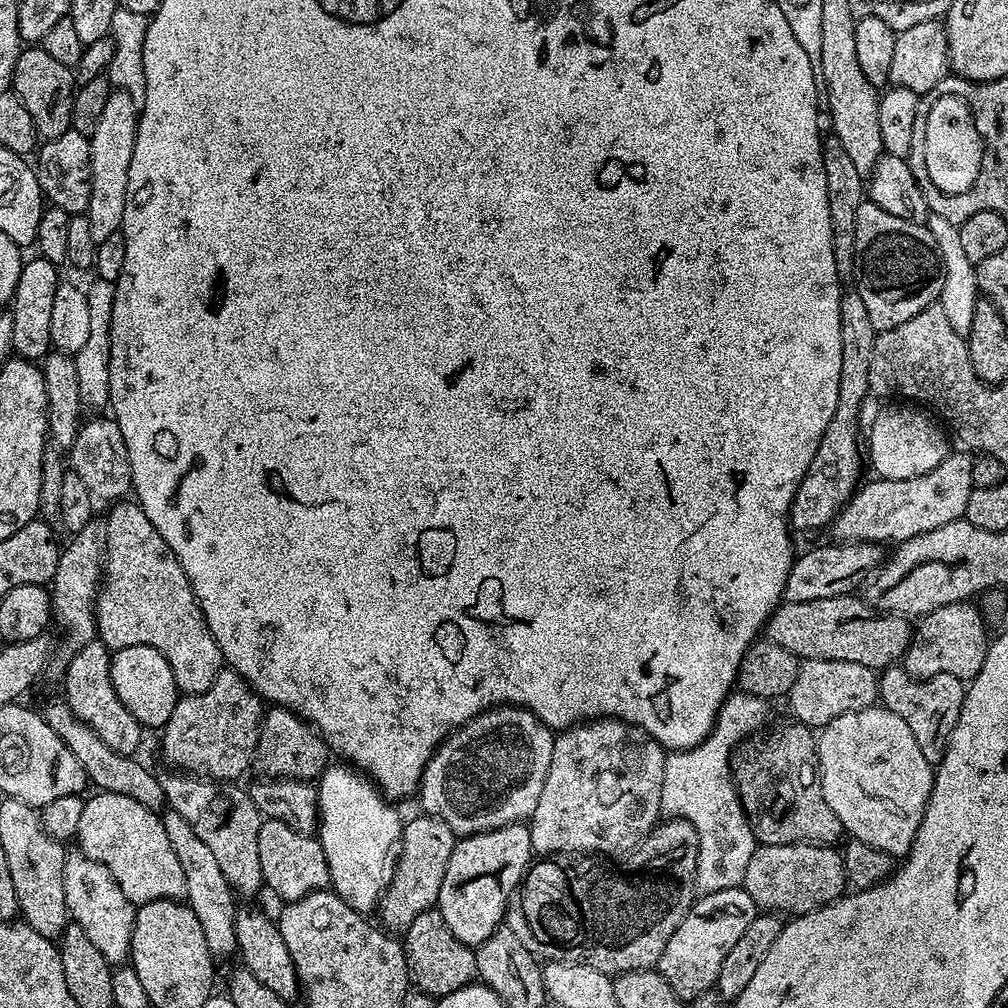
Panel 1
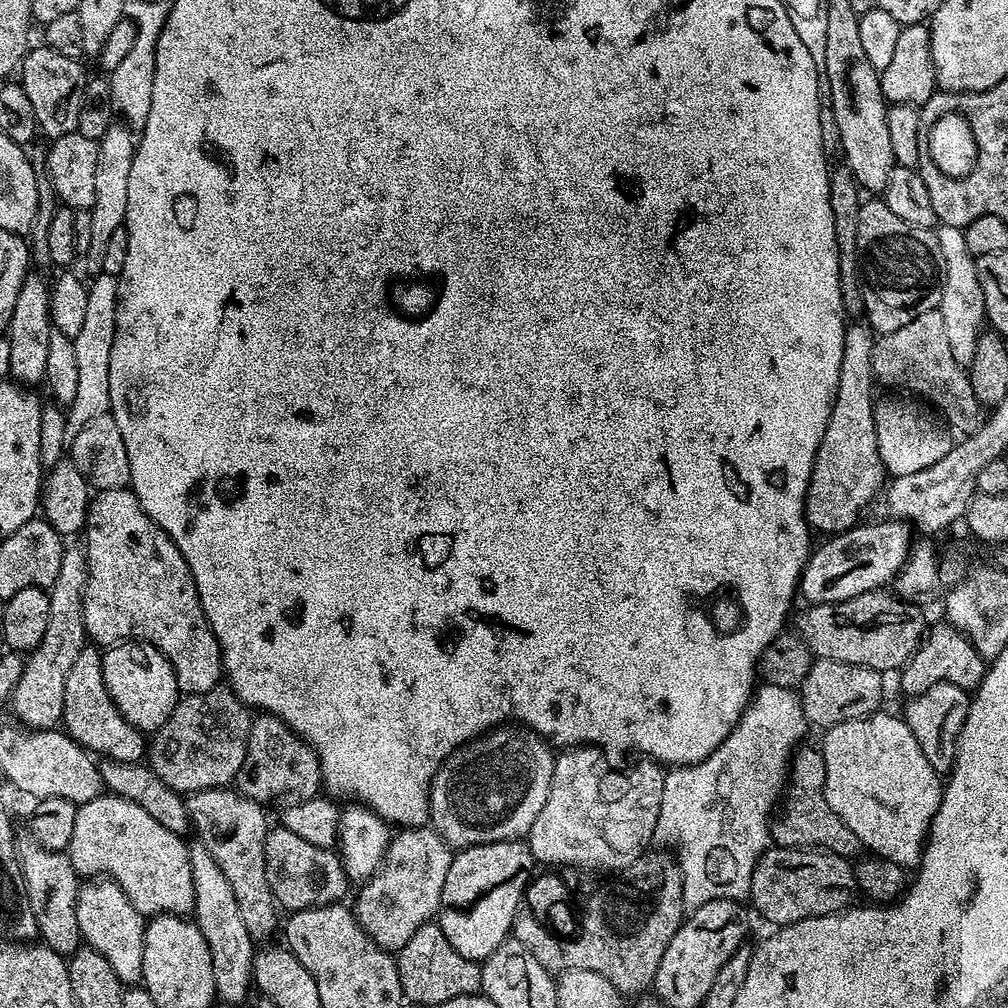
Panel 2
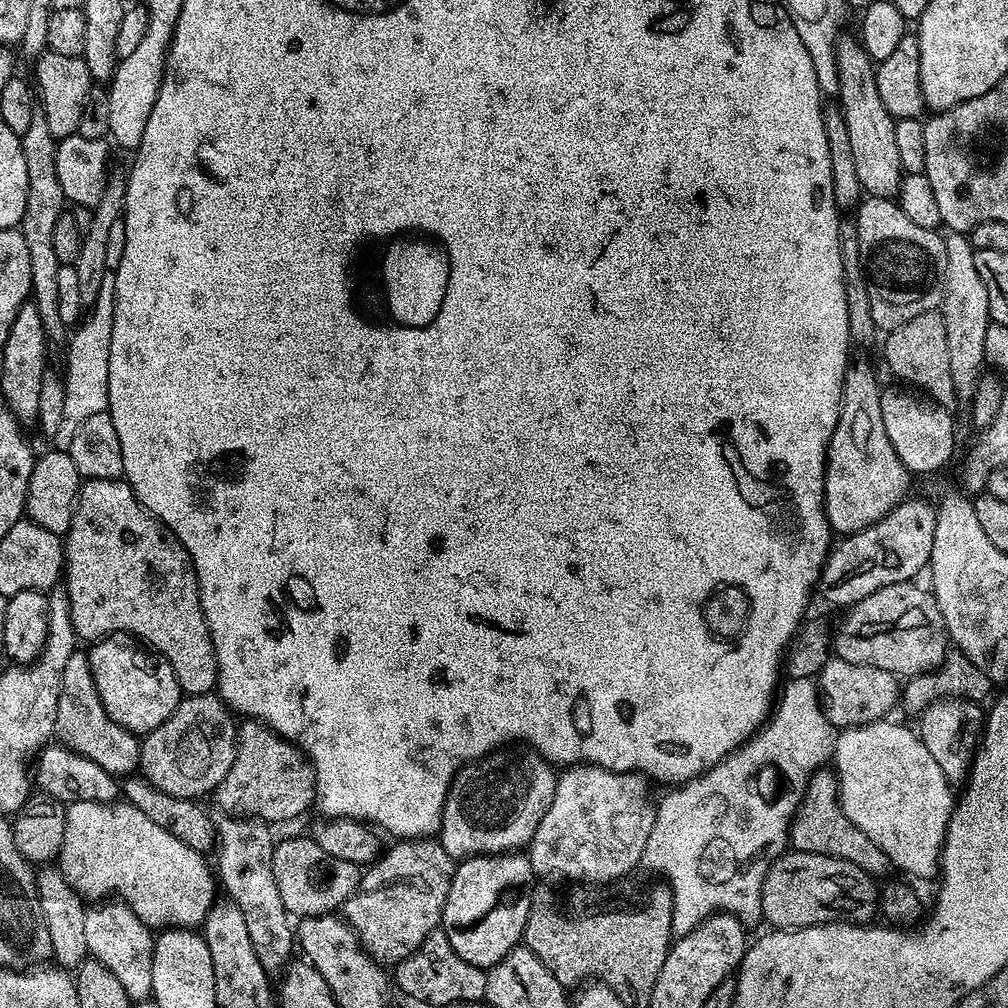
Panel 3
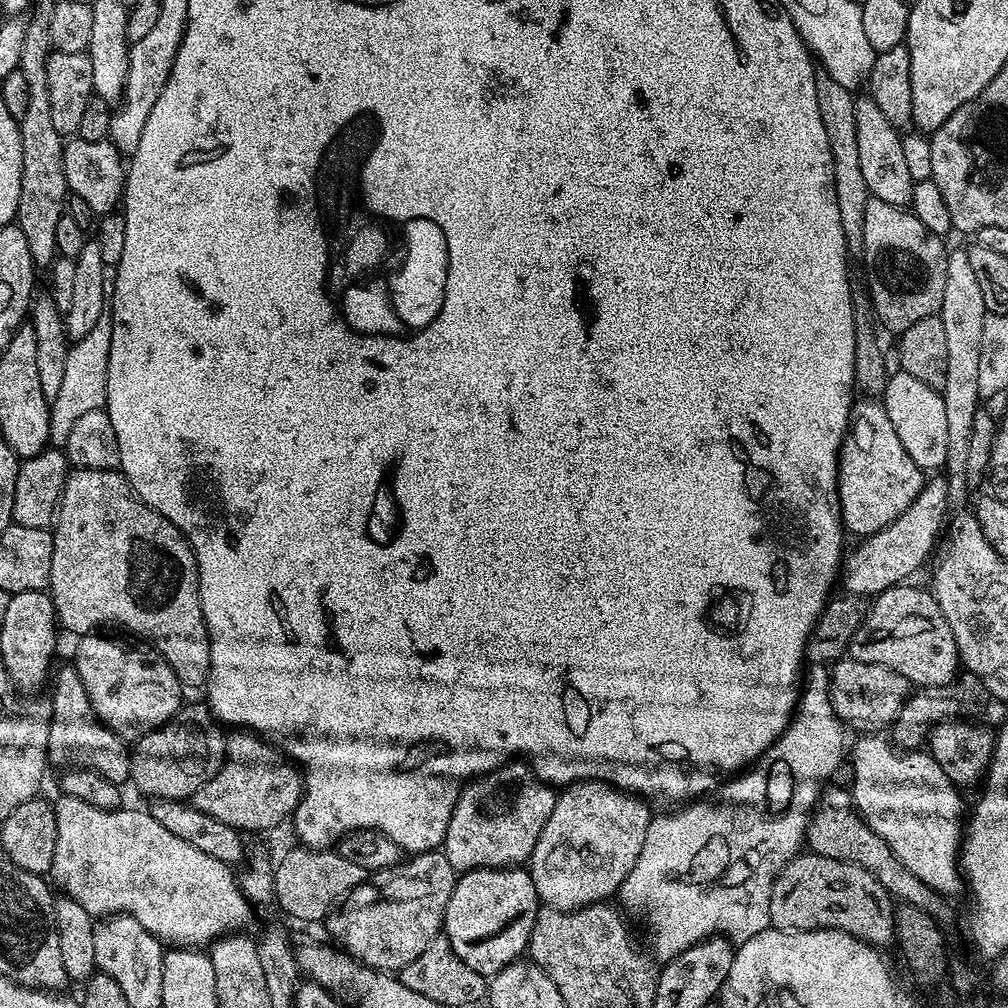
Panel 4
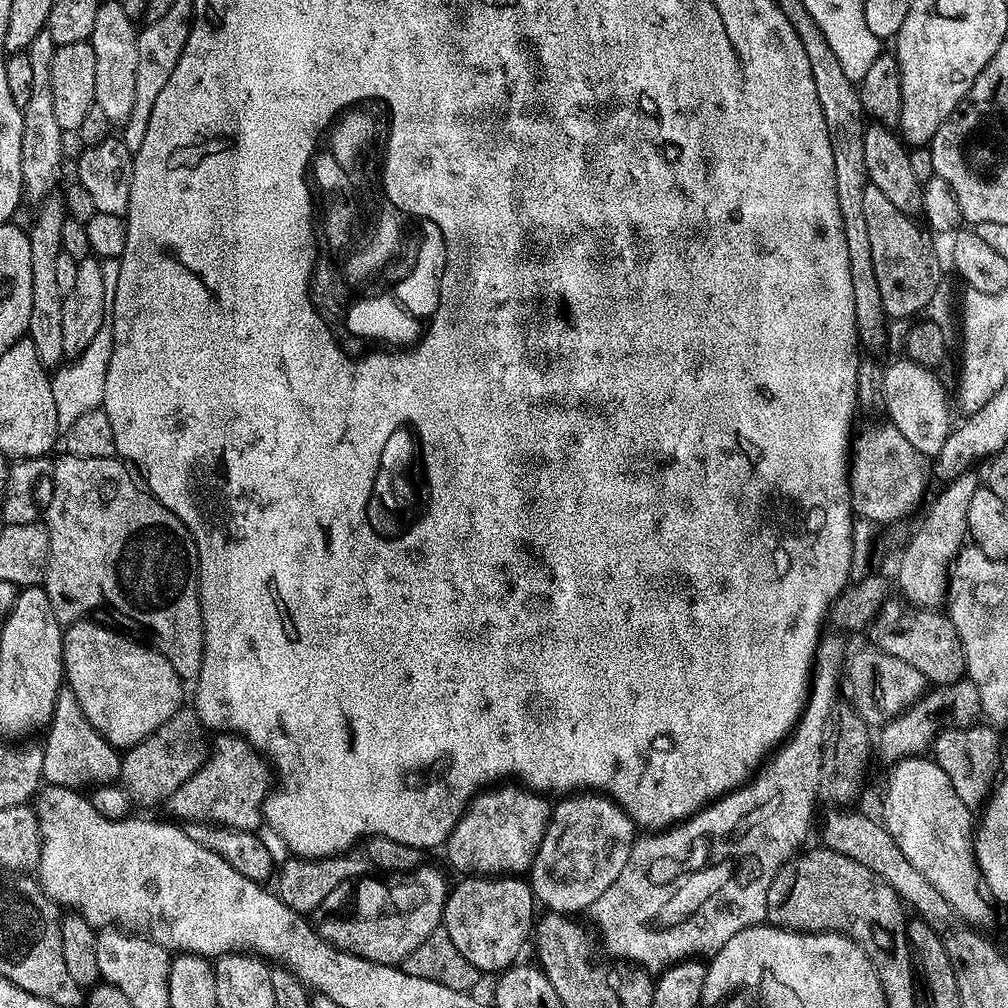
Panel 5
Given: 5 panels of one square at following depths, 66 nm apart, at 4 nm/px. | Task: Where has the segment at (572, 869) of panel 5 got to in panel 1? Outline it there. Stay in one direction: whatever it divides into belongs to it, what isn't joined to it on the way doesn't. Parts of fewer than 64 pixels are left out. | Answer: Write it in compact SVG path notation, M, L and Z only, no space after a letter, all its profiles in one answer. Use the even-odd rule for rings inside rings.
M597 718L591 722L577 724L575 728L563 729L556 736L554 742L554 754L550 754L550 771L546 774L546 786L542 786L542 795L538 797L538 806L534 806L534 814L530 817L530 838L532 839L532 850L536 854L603 854L608 858L616 858L619 852L631 853L639 847L644 839L651 834L654 827L661 819L662 813L662 774L666 770L664 757L666 749L647 736L642 729L634 724L626 724L623 720L611 718Z

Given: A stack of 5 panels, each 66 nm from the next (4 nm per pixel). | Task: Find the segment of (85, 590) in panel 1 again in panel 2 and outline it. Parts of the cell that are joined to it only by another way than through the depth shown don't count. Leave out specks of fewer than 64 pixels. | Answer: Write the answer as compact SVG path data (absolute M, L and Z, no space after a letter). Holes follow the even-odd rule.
M65 547L58 578L54 578L48 592L50 614L46 618L46 634L39 646L27 653L22 678L18 678L18 686L12 691L10 709L25 728L52 730L64 719L66 674L70 674L70 666L74 666L79 652L86 646L82 598L87 577L88 559L84 557L83 547Z

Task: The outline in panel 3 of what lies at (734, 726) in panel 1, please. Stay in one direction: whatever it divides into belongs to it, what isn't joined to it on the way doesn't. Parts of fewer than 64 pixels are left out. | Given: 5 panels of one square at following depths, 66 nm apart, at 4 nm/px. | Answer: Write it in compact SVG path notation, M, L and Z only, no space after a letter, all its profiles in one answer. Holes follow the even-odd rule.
M810 677L785 679L770 719L759 732L731 756L718 761L709 772L695 776L659 797L642 864L657 872L660 875L657 877L663 878L672 891L673 933L694 930L715 912L729 912L746 926L761 923L764 915L762 886L768 868L789 843L792 817L800 809L800 799L808 789L808 779L817 768L825 767L833 759L837 735L837 729L826 718L824 706L820 703L817 681Z

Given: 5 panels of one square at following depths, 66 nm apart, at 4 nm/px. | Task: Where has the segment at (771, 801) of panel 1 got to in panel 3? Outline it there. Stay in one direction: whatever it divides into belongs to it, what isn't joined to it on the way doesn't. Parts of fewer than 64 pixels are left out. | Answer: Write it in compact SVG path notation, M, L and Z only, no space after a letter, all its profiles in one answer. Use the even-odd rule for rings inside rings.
M831 767L817 768L808 779L808 789L800 799L800 809L792 817L790 844L795 851L810 854L826 854L858 866L867 876L884 878L889 875L890 865L886 854L846 818L840 805L840 787L836 785L836 774Z

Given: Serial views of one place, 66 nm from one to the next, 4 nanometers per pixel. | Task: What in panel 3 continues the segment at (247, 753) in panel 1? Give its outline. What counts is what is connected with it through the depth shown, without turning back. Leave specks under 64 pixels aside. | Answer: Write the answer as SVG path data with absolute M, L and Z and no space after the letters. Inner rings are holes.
M215 691L201 696L185 695L162 726L143 737L139 775L158 786L158 790L174 794L174 798L196 800L207 792L208 795L215 793L222 778L230 774L230 766L234 766L236 757L237 739L237 717Z

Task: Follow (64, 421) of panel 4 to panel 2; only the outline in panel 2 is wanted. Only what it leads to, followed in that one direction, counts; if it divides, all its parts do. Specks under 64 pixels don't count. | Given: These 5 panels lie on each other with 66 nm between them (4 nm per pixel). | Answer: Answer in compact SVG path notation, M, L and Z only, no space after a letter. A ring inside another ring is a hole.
M101 271L99 275L88 284L86 319L82 321L82 330L71 337L78 361L78 392L74 394L74 402L66 412L65 438L68 442L76 437L82 426L87 426L94 418L102 418L110 412L110 346L114 346L118 280L106 271Z

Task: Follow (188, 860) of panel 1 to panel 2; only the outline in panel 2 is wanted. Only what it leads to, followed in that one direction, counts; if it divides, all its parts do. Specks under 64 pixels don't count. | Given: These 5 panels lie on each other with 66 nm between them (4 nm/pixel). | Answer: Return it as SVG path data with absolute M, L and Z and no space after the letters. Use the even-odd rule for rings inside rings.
M193 841L188 847L191 877L194 881L195 906L194 923L202 931L206 944L210 946L211 966L214 968L215 992L217 999L223 1003L240 1004L253 987L252 966L256 951L255 943L239 912L234 890L222 873L210 852L203 843Z

